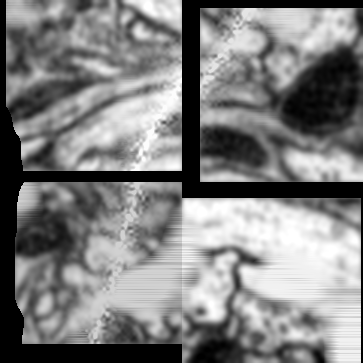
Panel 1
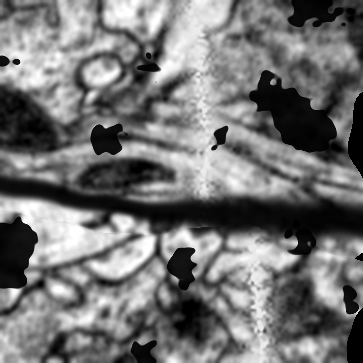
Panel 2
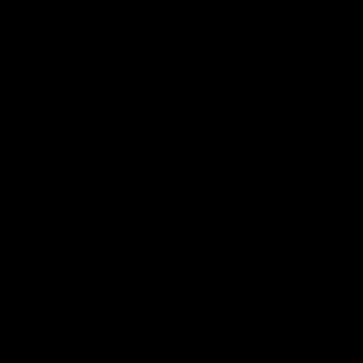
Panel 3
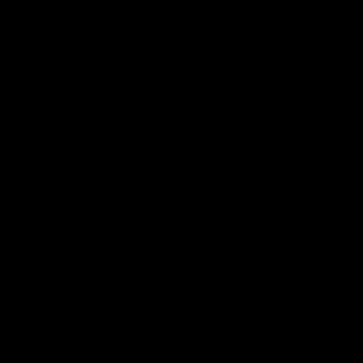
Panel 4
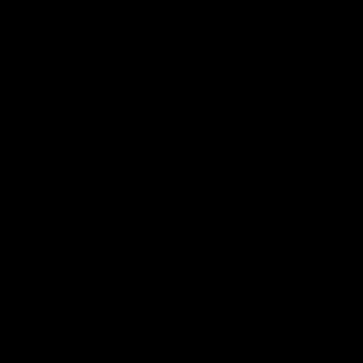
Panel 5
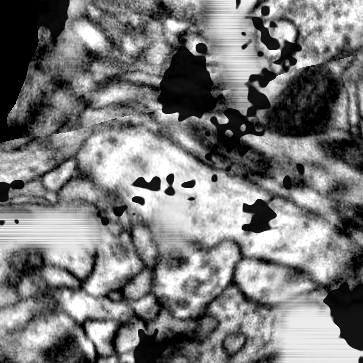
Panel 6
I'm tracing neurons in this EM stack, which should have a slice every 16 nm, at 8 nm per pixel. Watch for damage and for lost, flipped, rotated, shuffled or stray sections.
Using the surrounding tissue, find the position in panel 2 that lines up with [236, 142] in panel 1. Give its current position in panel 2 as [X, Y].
[114, 172]

